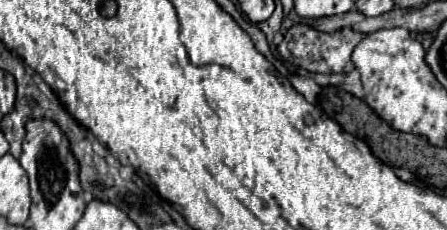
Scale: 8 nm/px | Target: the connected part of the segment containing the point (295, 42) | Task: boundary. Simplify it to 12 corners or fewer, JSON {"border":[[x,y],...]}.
{"border":[[292,25],[278,53],[312,73],[348,73],[362,33]]}

